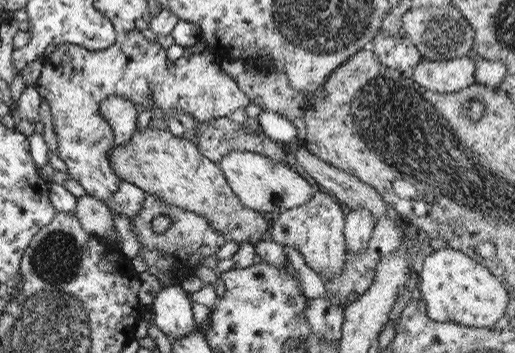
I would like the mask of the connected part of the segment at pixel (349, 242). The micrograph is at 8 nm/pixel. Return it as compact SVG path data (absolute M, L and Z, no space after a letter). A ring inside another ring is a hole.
M354 207L346 210L342 236L345 248L350 253L362 253L366 251L368 239L372 233L373 219L368 209Z

